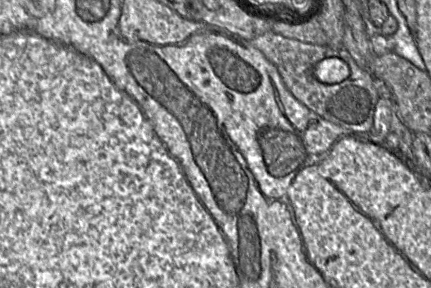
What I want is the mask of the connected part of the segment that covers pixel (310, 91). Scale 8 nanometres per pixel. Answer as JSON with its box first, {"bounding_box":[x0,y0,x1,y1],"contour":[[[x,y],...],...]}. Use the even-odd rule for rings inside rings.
{"bounding_box":[248,31,380,134],"contour":[[[268,31],[248,41],[276,66],[285,87],[308,109],[323,119],[354,132],[367,134],[370,132],[375,107],[380,99],[375,87],[375,78],[371,73],[357,66],[345,48],[334,50],[327,45],[316,45],[286,38],[273,31]],[[328,57],[339,57],[348,64],[350,75],[347,79],[326,84],[315,78],[313,72],[315,65]]]}

